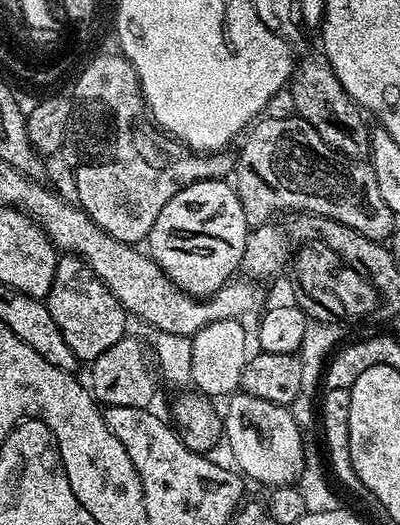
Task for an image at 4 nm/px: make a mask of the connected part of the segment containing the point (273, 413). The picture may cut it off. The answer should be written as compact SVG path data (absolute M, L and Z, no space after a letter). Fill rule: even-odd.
M244 392L234 393L225 404L225 410L223 406L223 438L226 443L229 441L229 450L237 461L236 469L246 479L254 478L255 481L262 482L265 488L296 483L297 477L299 479L302 477L307 451L305 451L305 442L301 439L302 427L298 426L297 421L293 419L292 409L289 406L275 404L271 400L259 400L259 396L251 396Z

